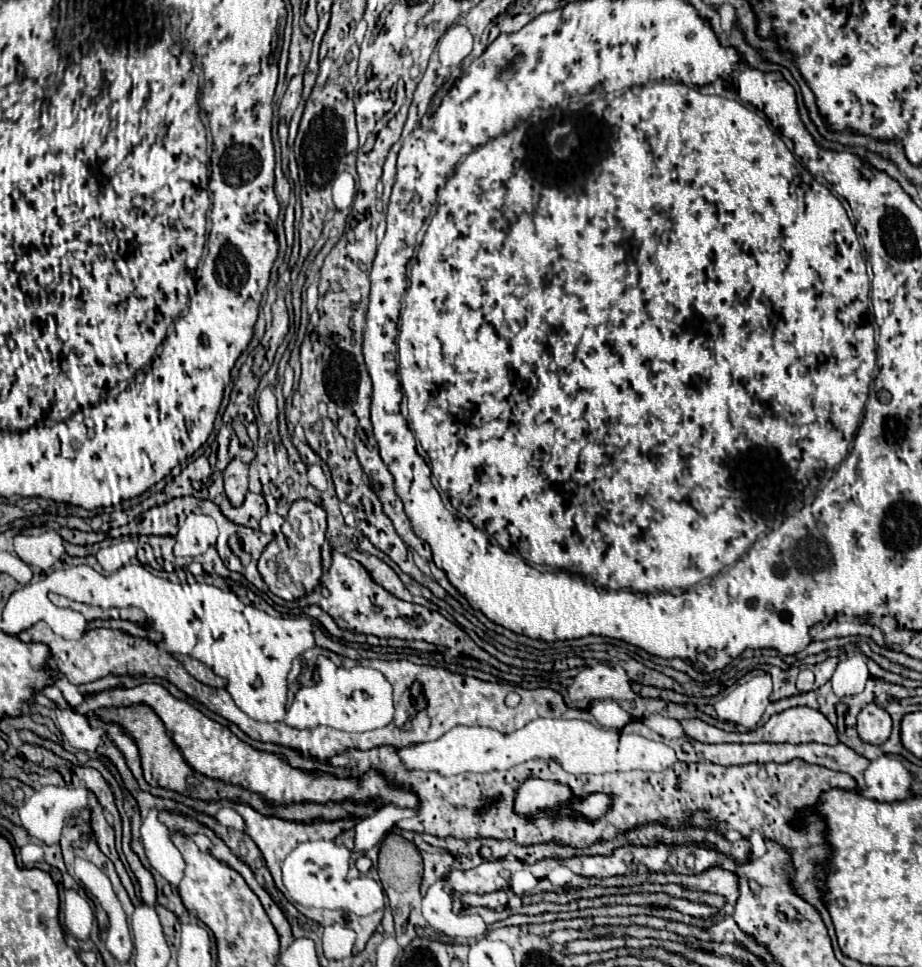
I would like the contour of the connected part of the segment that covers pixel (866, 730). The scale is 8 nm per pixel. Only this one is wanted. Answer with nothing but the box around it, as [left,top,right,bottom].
[858,704,892,744]

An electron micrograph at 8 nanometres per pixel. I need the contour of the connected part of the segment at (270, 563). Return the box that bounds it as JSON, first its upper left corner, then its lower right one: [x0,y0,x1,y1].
[258,500,326,600]

